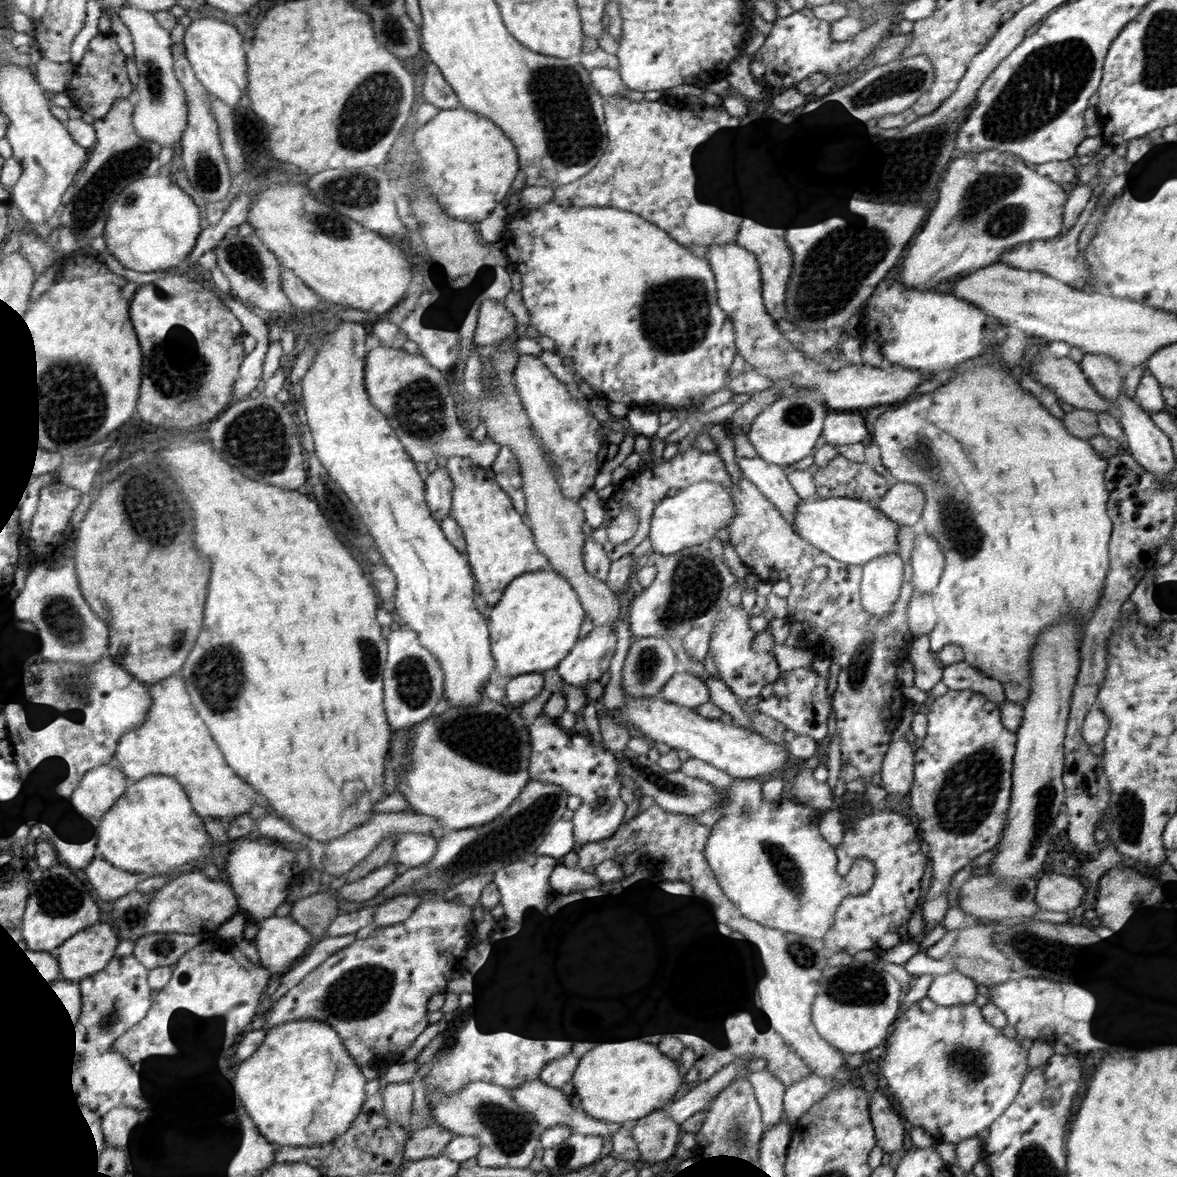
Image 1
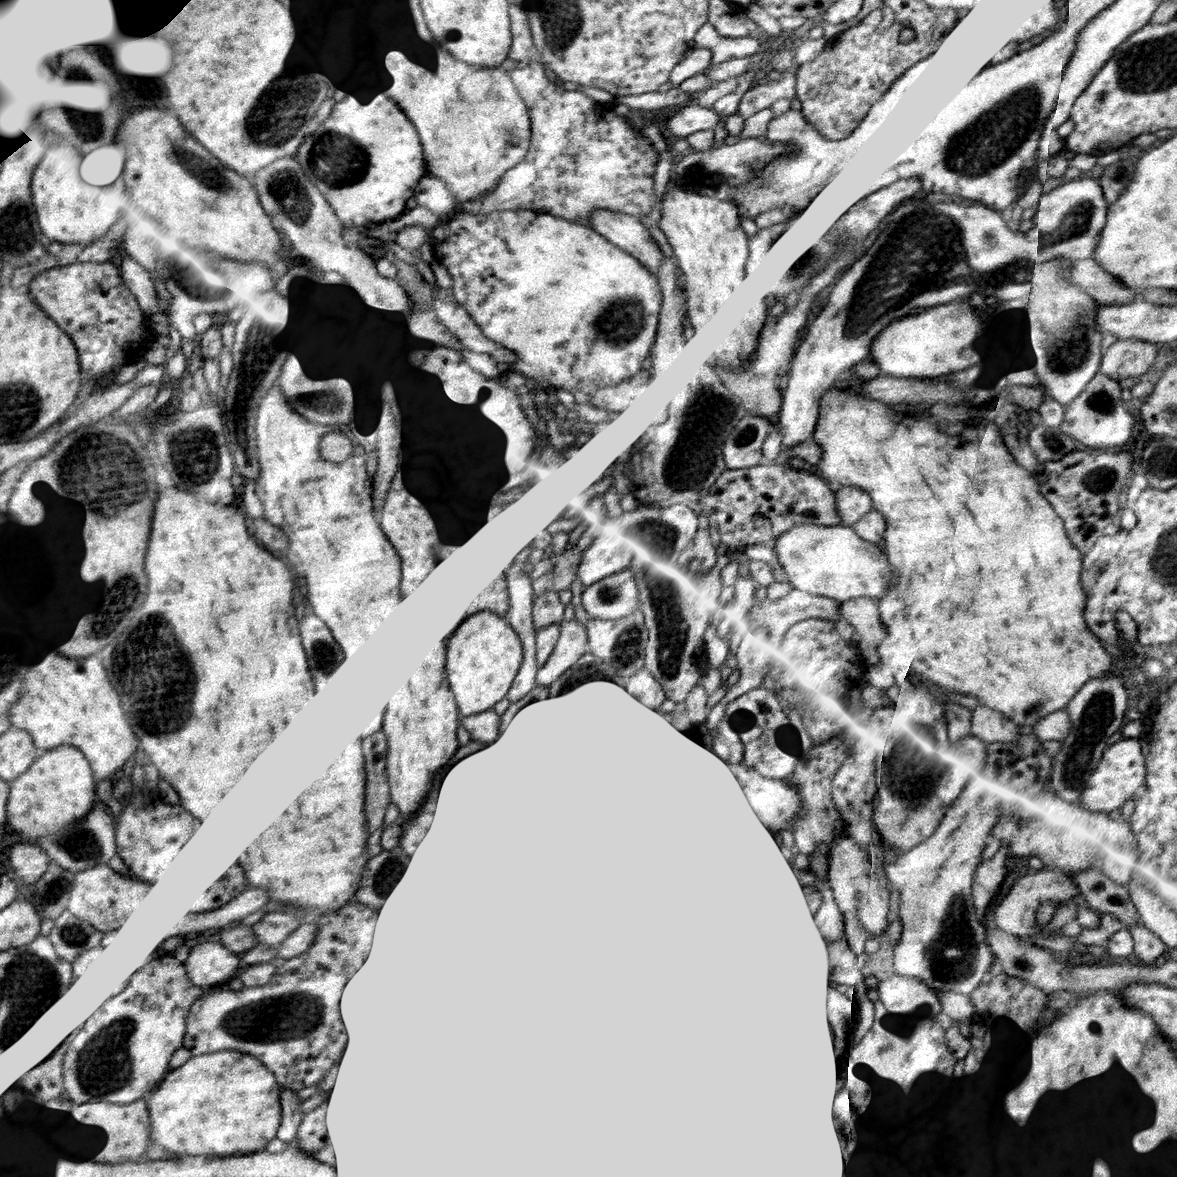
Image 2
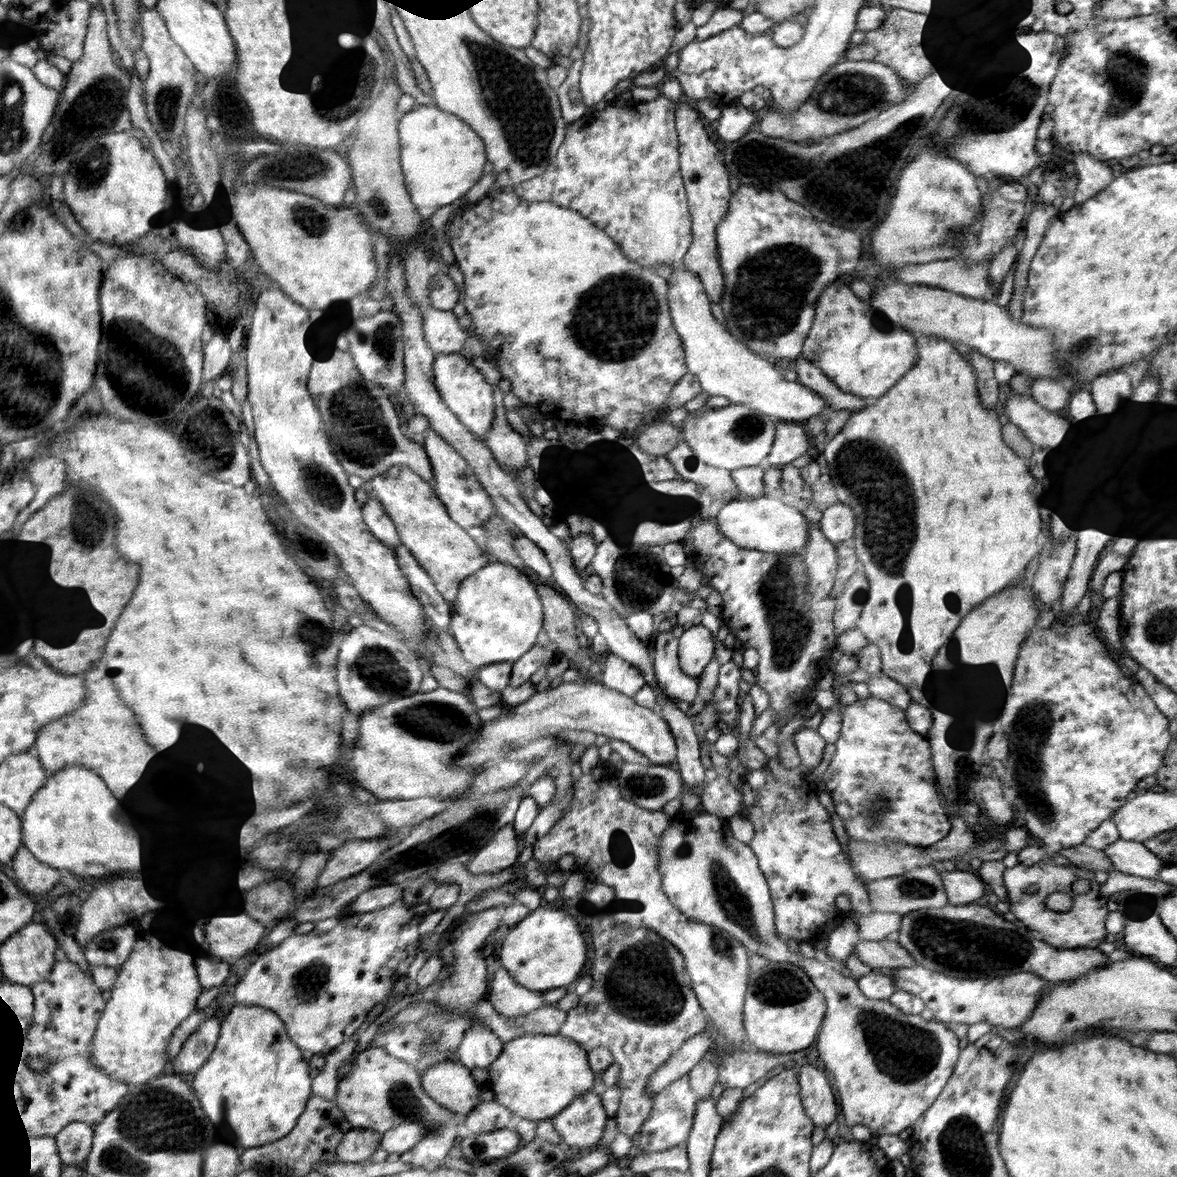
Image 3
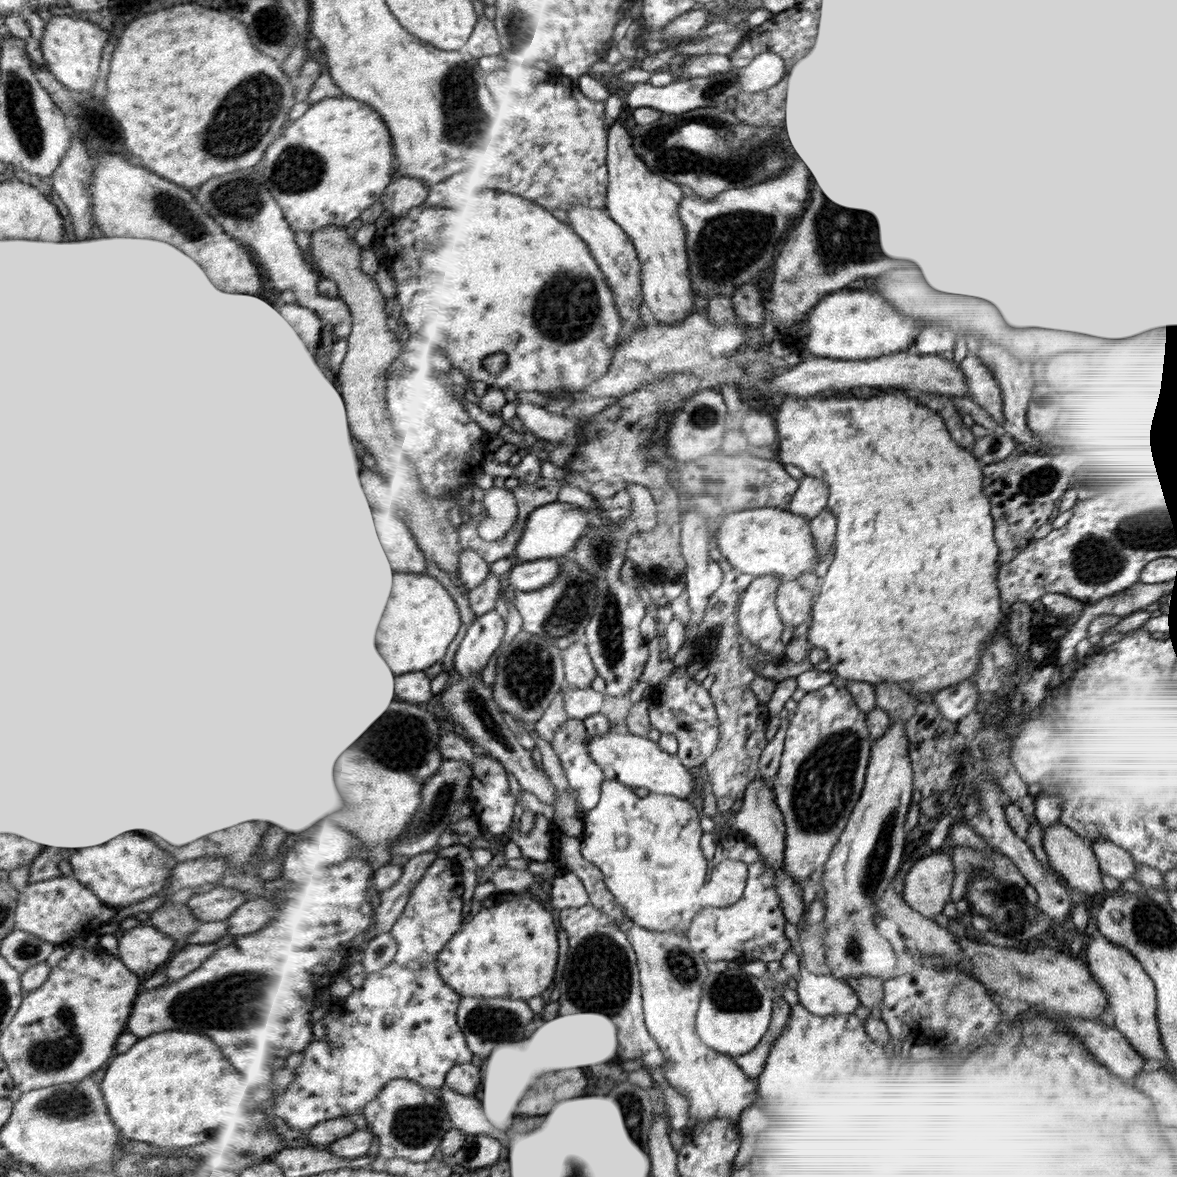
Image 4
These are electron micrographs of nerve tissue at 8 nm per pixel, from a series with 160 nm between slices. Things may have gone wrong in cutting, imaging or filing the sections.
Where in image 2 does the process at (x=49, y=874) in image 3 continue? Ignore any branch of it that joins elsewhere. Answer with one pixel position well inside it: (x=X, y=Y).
(x=31, y=863)

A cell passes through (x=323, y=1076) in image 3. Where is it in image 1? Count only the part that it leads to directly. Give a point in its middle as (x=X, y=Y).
(x=398, y=1099)

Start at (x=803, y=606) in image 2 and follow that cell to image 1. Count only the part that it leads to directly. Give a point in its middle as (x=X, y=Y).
(x=922, y=615)

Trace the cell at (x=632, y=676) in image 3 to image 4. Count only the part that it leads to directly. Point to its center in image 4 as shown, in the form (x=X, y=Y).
(x=578, y=703)

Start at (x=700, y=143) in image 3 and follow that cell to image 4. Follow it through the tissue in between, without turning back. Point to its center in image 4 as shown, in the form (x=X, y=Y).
(x=644, y=206)

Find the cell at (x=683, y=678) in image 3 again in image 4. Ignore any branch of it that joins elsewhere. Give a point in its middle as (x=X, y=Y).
(x=620, y=654)

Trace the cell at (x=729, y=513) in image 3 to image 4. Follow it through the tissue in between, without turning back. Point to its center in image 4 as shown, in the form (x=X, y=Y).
(x=766, y=541)

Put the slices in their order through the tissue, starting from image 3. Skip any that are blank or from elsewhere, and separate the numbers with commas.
3, 1, 4, 2

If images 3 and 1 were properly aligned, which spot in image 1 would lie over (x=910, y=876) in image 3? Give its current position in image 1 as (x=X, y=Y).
(x=993, y=875)

